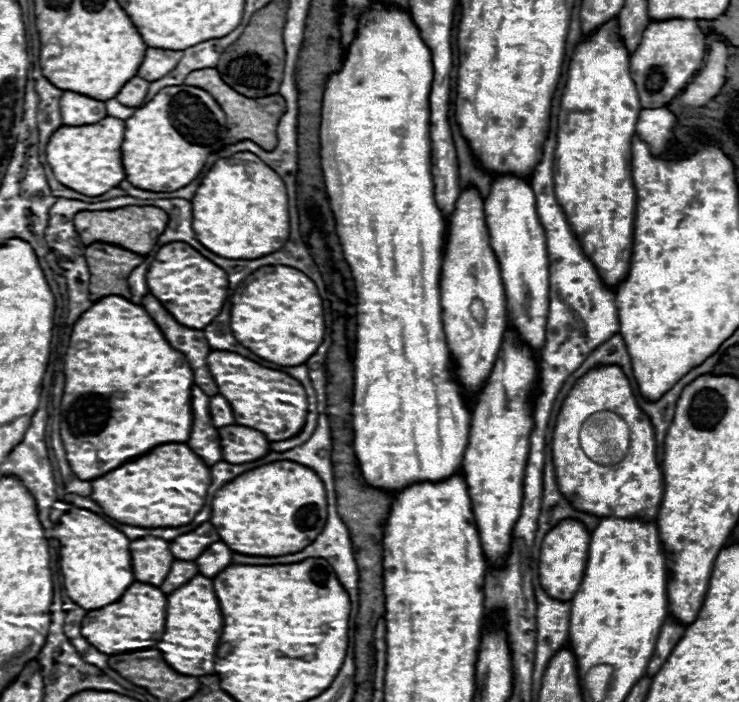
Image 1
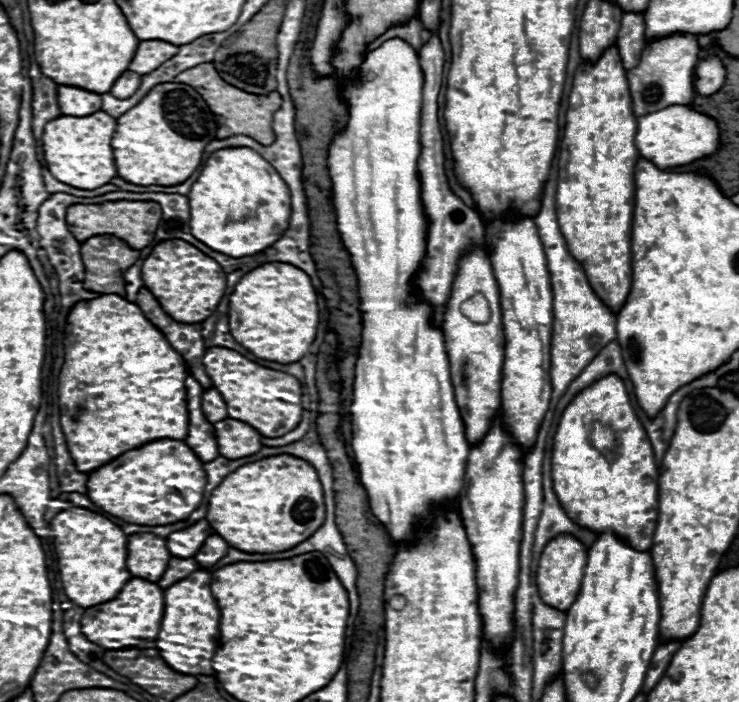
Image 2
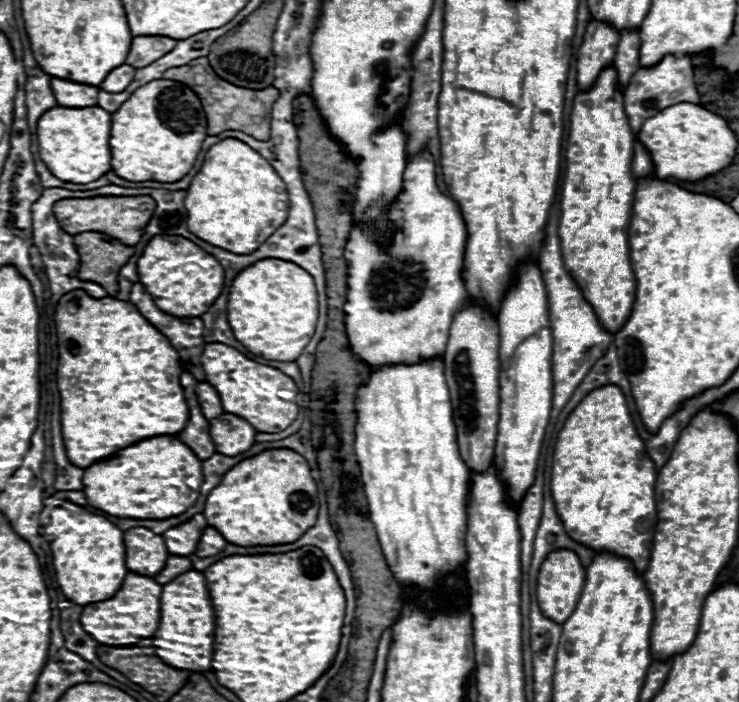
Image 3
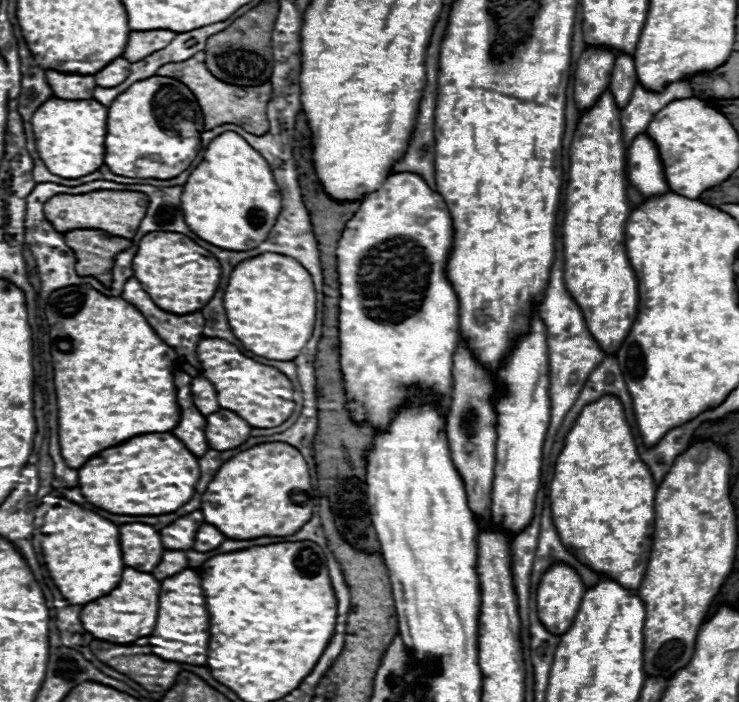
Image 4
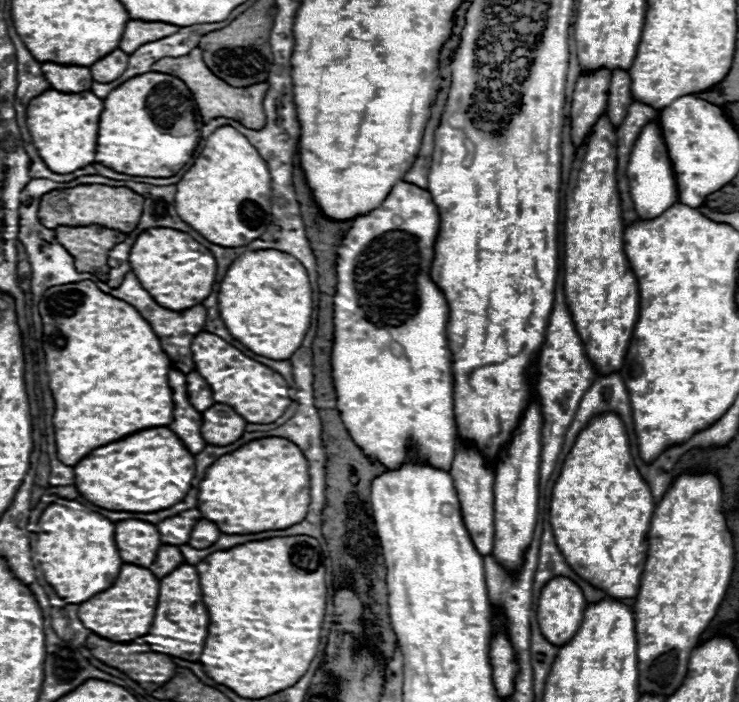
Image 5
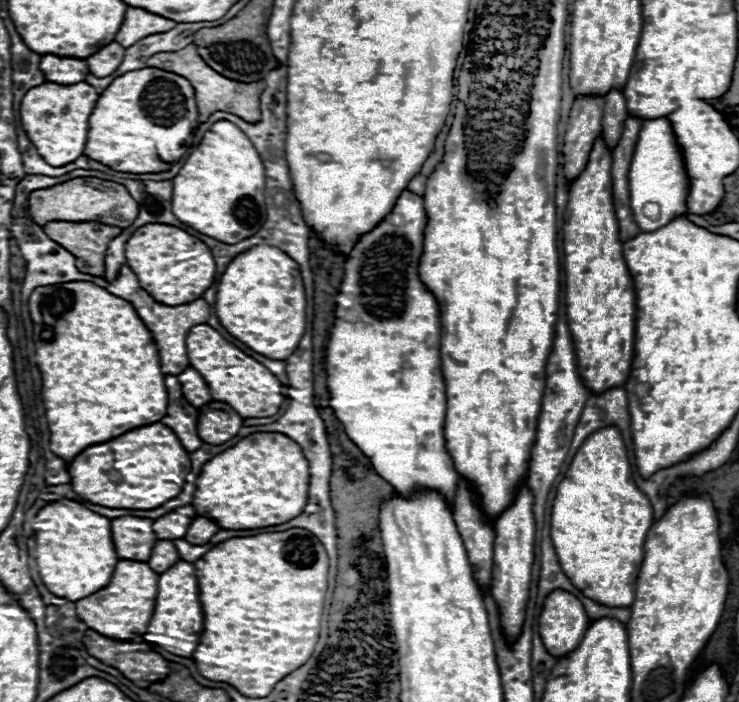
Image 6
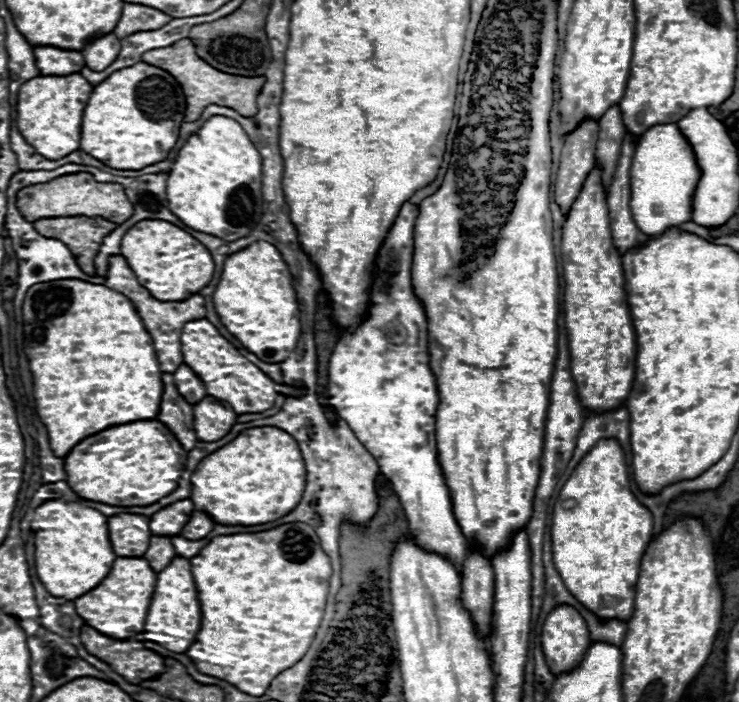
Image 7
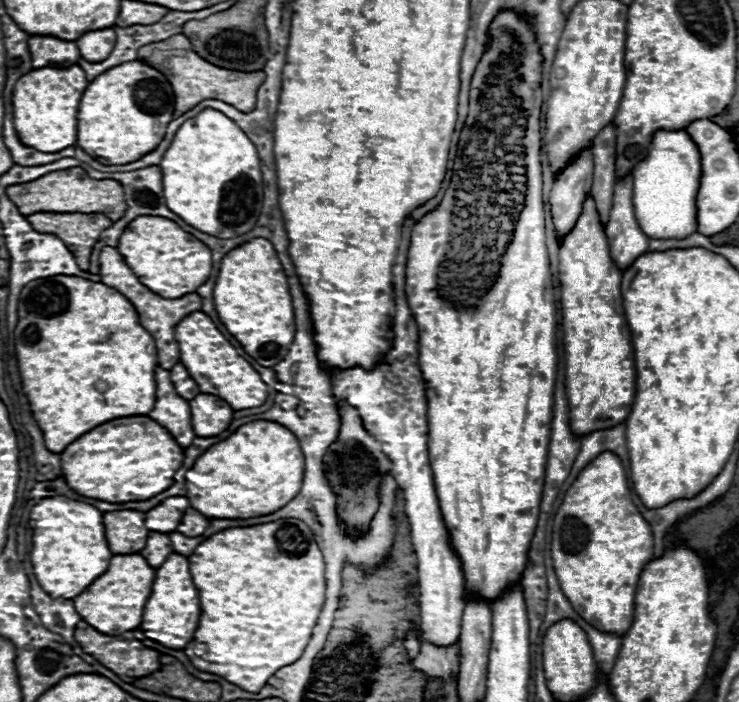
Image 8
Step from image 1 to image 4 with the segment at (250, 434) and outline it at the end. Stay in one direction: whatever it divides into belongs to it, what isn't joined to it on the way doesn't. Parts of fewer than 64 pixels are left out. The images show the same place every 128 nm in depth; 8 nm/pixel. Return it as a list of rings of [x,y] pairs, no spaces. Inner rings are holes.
[[[220,408],[206,416],[206,440],[214,450],[232,450],[250,438],[250,424],[238,414]]]

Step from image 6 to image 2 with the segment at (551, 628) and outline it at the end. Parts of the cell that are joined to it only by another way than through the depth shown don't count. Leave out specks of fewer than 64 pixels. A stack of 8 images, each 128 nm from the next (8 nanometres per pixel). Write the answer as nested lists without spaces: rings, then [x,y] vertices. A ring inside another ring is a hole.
[[[560,534],[554,540],[550,540],[540,556],[538,574],[536,574],[540,598],[552,608],[566,612],[578,596],[580,582],[584,576],[584,566],[586,566],[586,546],[578,538],[574,538],[572,534]]]

